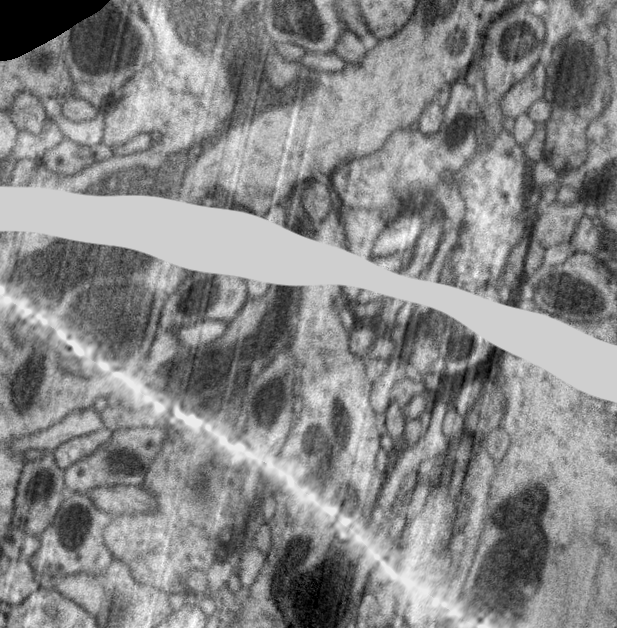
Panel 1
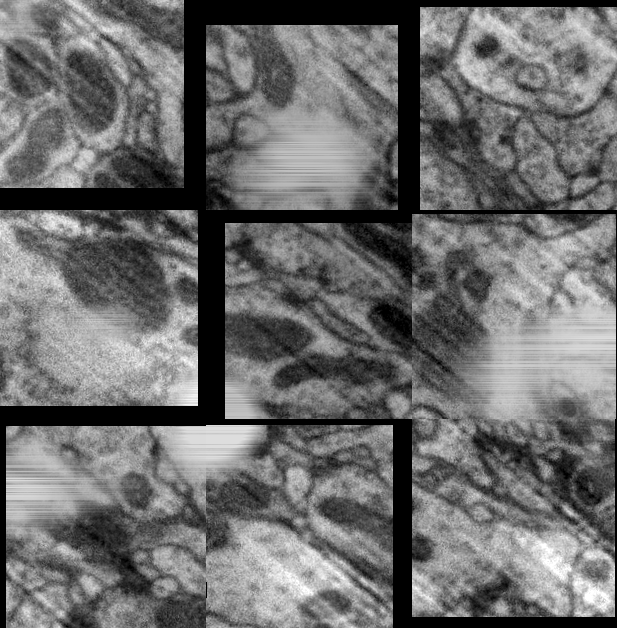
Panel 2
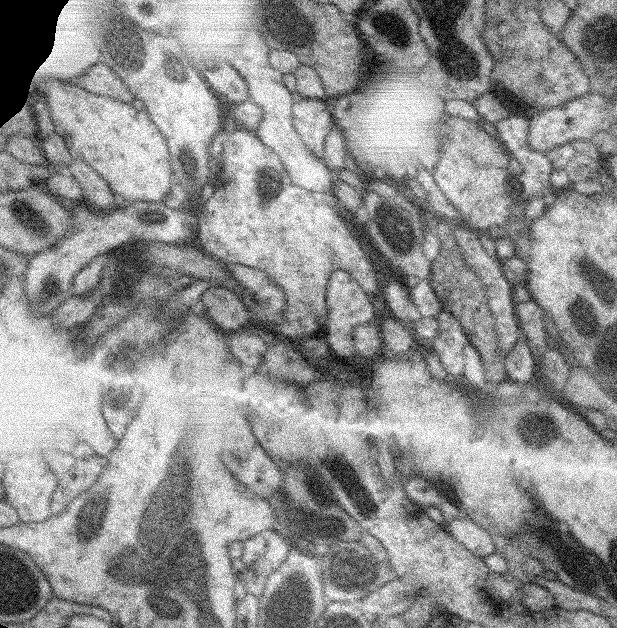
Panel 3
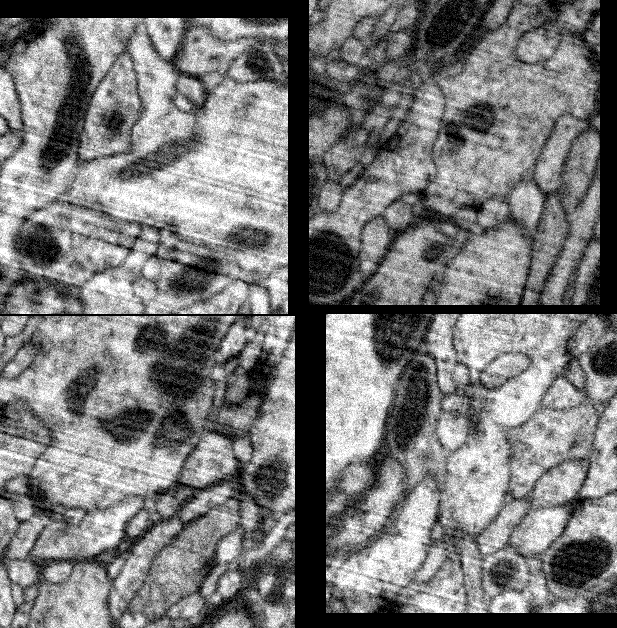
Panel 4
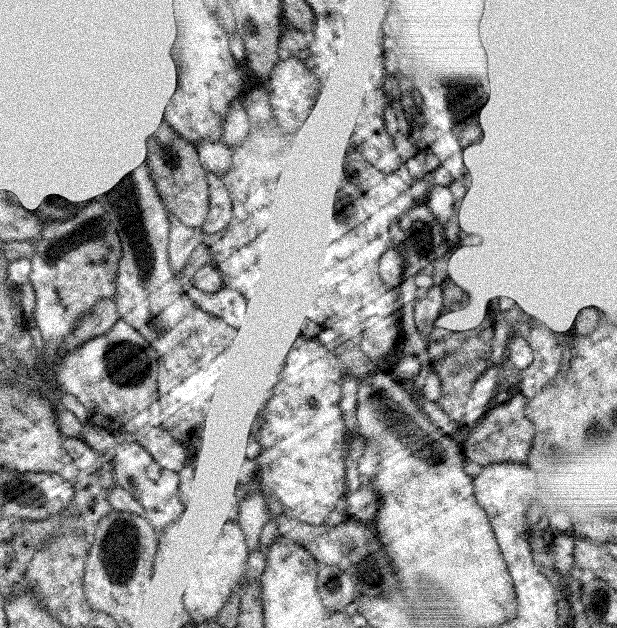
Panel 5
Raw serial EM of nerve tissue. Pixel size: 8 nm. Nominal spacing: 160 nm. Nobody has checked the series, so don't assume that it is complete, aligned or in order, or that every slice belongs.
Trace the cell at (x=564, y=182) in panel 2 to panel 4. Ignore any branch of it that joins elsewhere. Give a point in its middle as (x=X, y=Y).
(x=561, y=396)

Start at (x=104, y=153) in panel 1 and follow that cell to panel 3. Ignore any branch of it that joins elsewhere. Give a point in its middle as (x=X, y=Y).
(x=72, y=476)

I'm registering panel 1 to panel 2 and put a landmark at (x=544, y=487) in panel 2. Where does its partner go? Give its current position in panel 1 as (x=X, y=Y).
(x=469, y=391)

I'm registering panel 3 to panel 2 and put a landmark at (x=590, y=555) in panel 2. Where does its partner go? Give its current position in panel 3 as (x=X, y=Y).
(x=432, y=165)

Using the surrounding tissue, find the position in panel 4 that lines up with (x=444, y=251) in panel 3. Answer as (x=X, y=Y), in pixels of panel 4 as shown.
(x=143, y=611)

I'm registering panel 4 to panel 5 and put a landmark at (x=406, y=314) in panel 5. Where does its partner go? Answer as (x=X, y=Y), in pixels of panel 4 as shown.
(x=202, y=616)

